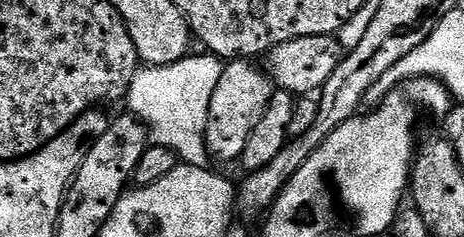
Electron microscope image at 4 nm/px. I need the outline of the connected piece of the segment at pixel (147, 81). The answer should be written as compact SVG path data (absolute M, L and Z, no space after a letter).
M190 53L162 67L142 66L131 81L127 104L128 110L148 129L152 146L171 149L181 163L209 167L211 160L205 145L205 129L211 109L211 93L215 93L215 85L219 85L223 63L212 53L200 54Z

